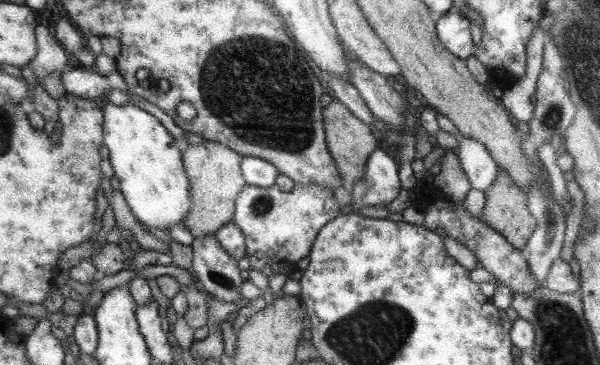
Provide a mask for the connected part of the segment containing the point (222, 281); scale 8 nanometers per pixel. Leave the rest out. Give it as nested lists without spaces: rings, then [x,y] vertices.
[[[207,235],[194,239],[190,245],[193,251],[193,262],[191,271],[195,274],[195,278],[199,285],[212,297],[223,300],[227,303],[235,304],[239,302],[241,297],[241,285],[245,283],[241,277],[241,269],[238,267],[238,261],[233,260],[230,254],[223,250],[223,247],[217,241],[215,235]]]

